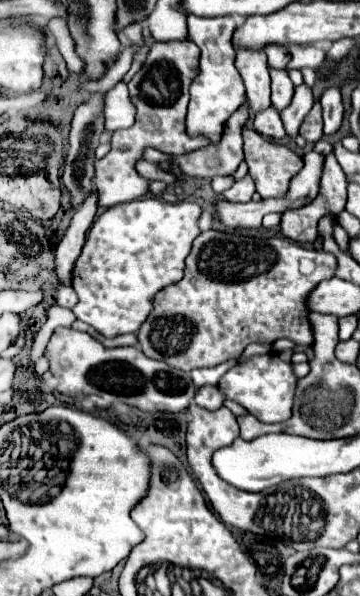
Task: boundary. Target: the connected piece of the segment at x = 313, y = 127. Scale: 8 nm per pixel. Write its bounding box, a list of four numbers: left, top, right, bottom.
[299,102,323,142]

